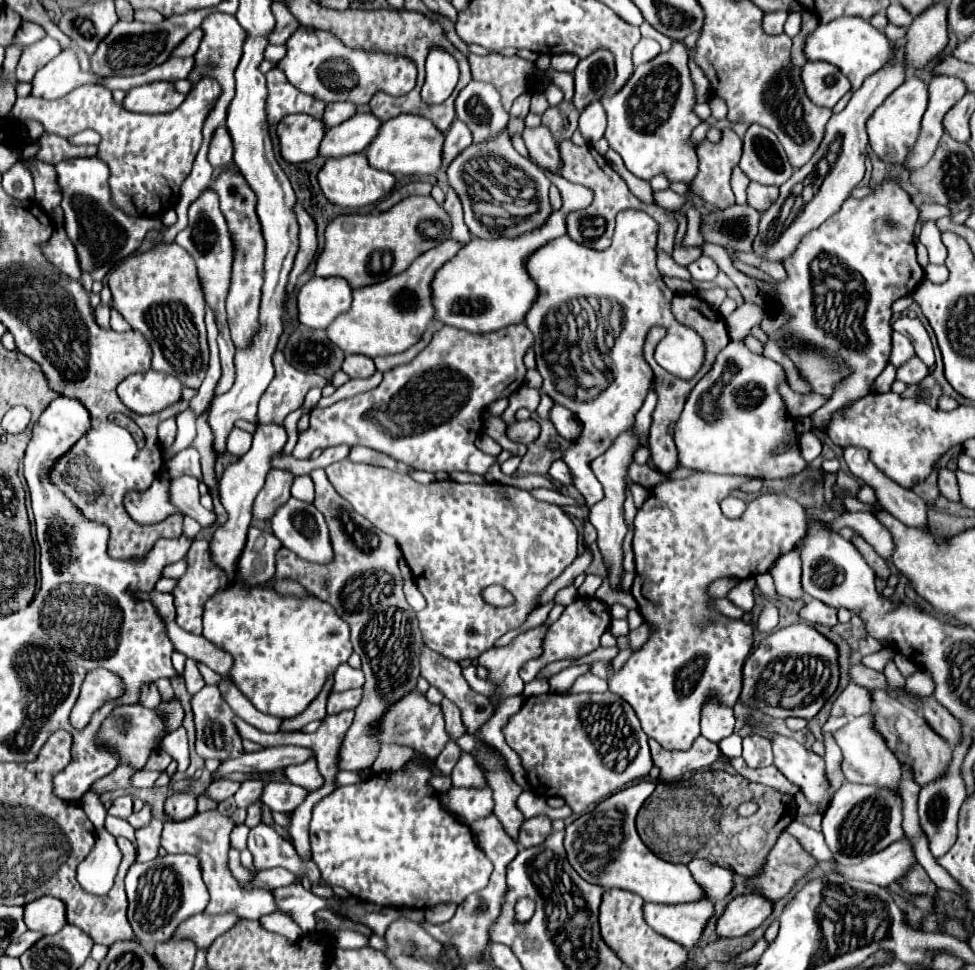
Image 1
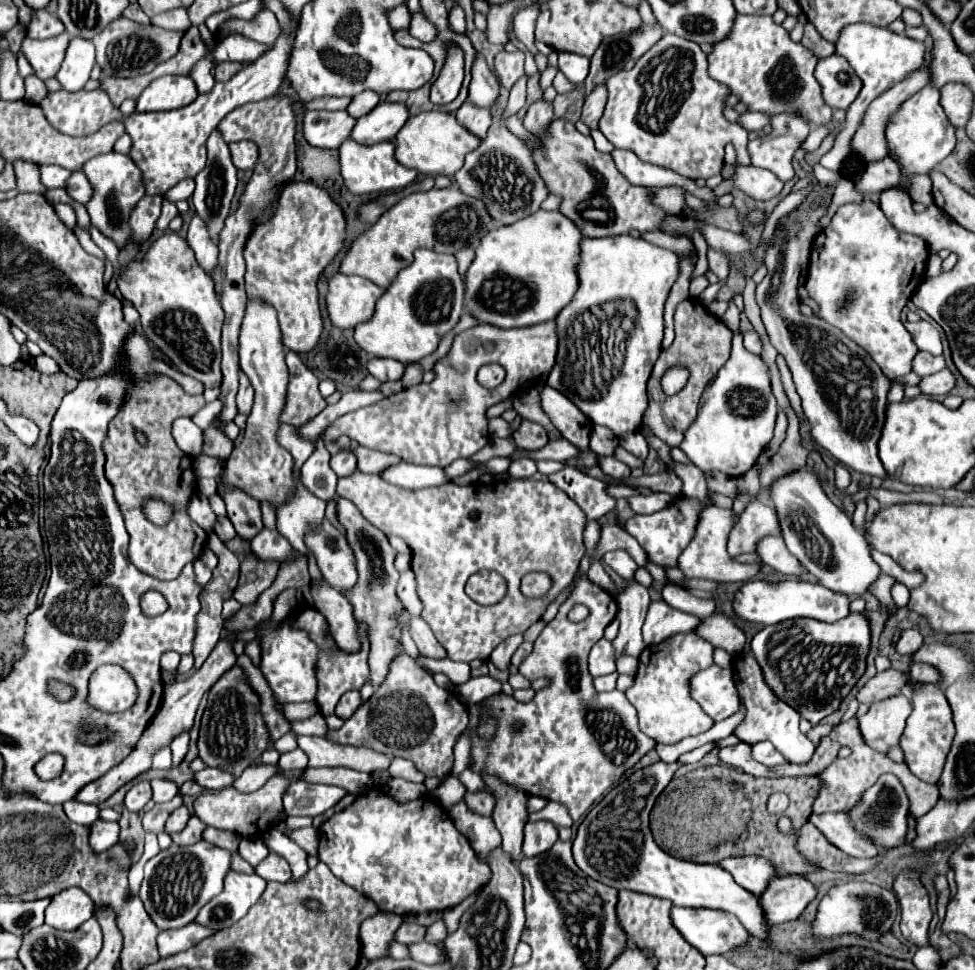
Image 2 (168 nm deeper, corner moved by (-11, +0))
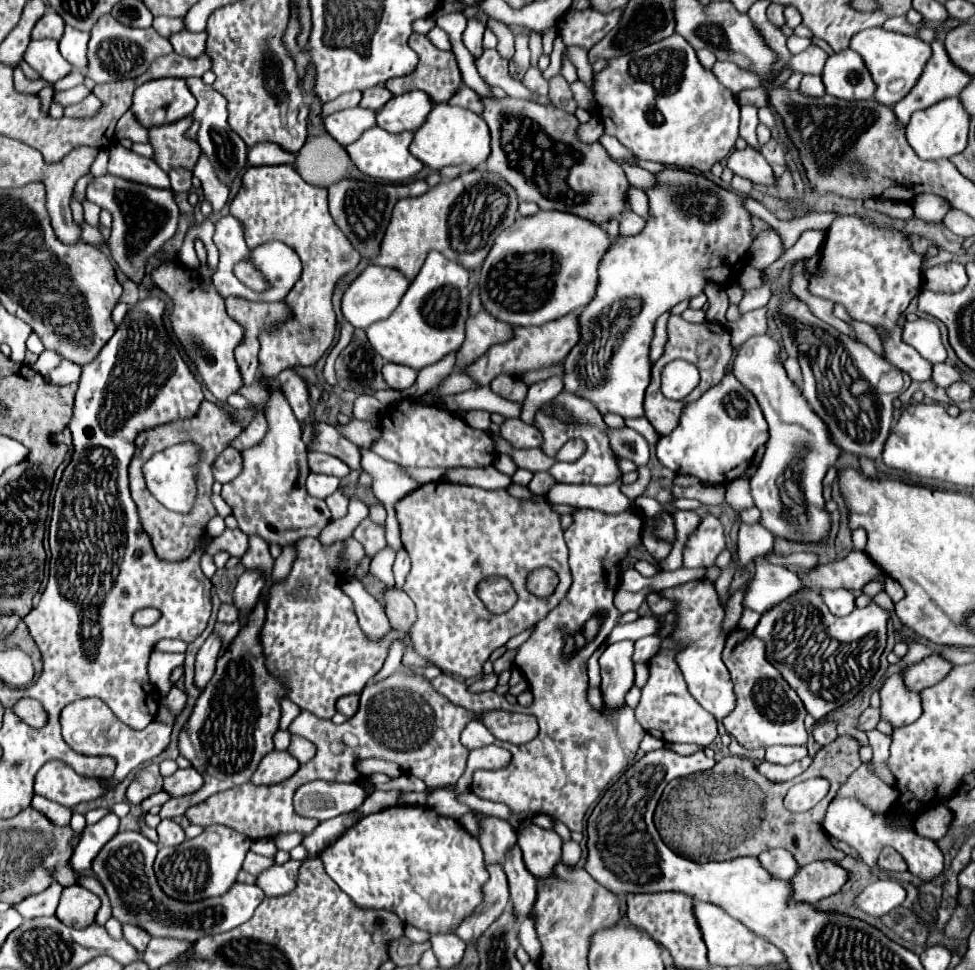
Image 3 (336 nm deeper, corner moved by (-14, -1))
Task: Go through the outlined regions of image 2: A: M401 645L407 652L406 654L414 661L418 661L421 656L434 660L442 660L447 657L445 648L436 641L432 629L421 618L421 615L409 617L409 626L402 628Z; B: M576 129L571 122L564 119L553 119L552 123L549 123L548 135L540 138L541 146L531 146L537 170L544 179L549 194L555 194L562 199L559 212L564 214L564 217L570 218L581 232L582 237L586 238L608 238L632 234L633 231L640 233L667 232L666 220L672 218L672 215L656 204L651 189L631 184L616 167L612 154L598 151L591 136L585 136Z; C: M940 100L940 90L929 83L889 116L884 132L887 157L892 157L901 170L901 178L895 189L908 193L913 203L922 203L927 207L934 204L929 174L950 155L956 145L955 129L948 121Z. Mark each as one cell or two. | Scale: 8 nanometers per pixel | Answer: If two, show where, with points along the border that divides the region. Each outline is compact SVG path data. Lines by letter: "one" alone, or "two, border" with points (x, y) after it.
A: two, border (409, 626), (408, 633), (422, 655)
B: one
C: two, border (928, 175), (926, 173), (914, 173), (909, 178), (910, 184), (907, 192)

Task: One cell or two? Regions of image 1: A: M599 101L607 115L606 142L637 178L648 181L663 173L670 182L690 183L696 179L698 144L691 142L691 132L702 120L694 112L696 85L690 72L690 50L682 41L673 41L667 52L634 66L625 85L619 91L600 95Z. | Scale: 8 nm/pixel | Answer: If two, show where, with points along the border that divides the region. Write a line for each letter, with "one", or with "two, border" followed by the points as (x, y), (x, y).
A: one

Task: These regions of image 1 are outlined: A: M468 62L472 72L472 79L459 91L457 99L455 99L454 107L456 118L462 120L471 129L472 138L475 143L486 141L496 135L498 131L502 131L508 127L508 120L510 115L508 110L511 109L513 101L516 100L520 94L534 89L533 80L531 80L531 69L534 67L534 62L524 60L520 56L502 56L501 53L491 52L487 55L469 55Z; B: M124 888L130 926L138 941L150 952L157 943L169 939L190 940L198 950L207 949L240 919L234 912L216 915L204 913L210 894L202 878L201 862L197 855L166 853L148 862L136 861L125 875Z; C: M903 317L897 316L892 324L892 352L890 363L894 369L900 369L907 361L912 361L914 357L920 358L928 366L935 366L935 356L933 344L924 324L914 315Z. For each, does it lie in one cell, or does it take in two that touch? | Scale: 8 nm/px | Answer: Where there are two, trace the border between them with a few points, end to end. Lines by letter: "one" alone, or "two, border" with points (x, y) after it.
A: two, border (472, 79), (476, 78), (490, 83), (497, 91), (501, 105), (507, 111)
B: two, border (203, 913), (194, 913), (187, 917), (176, 928), (171, 936), (172, 938)
C: two, border (893, 331), (900, 332), (912, 344), (916, 356)

